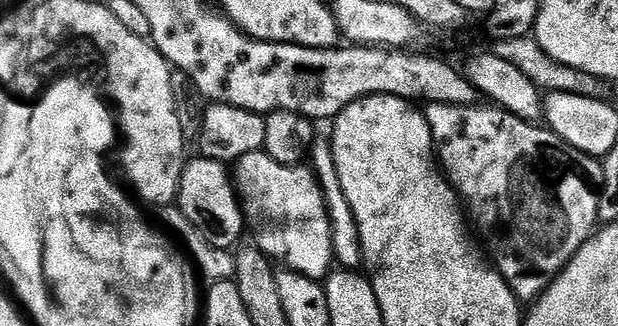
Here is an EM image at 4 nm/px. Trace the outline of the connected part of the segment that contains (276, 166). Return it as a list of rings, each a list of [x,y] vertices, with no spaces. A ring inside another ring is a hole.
[[[264,150],[252,152],[236,161],[235,183],[248,223],[257,231],[261,251],[274,261],[282,260],[288,269],[324,281],[335,264],[333,226],[312,167],[275,162]]]

